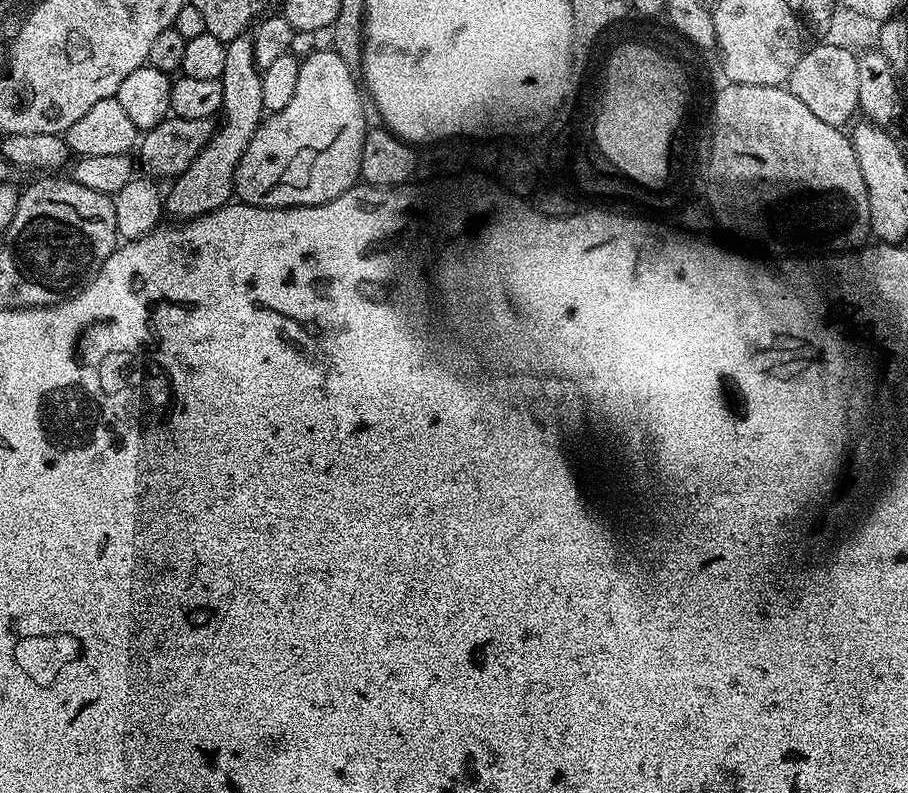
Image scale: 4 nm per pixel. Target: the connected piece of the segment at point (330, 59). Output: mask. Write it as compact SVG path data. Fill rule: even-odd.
M335 50L328 52L312 52L308 57L300 60L300 69L298 70L298 87L294 90L290 102L282 110L265 115L261 120L254 138L250 138L250 146L242 154L242 158L236 167L234 174L234 196L241 204L253 204L259 208L297 208L298 206L314 206L315 204L325 204L331 200L339 200L342 194L353 191L360 180L360 163L362 162L362 142L366 125L364 115L362 114L362 88L354 77L353 69L342 62L342 58Z

